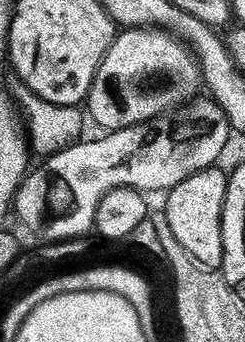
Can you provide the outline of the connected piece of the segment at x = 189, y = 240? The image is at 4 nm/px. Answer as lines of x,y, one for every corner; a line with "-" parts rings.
213,165
186,177
186,181
178,181
166,193
168,199
162,203
166,213
166,221
170,221
170,229
174,237
202,265
219,268
224,250
222,249
222,209
228,188
229,176
219,171
219,166

